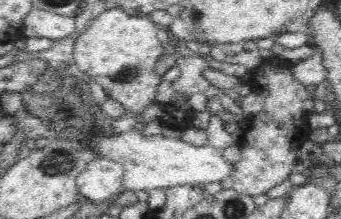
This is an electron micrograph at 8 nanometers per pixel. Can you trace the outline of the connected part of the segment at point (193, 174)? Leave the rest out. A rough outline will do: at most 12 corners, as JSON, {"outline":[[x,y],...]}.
{"outline":[[47,65],[23,110],[125,169],[121,191],[220,183],[223,149],[115,134],[79,79]]}

